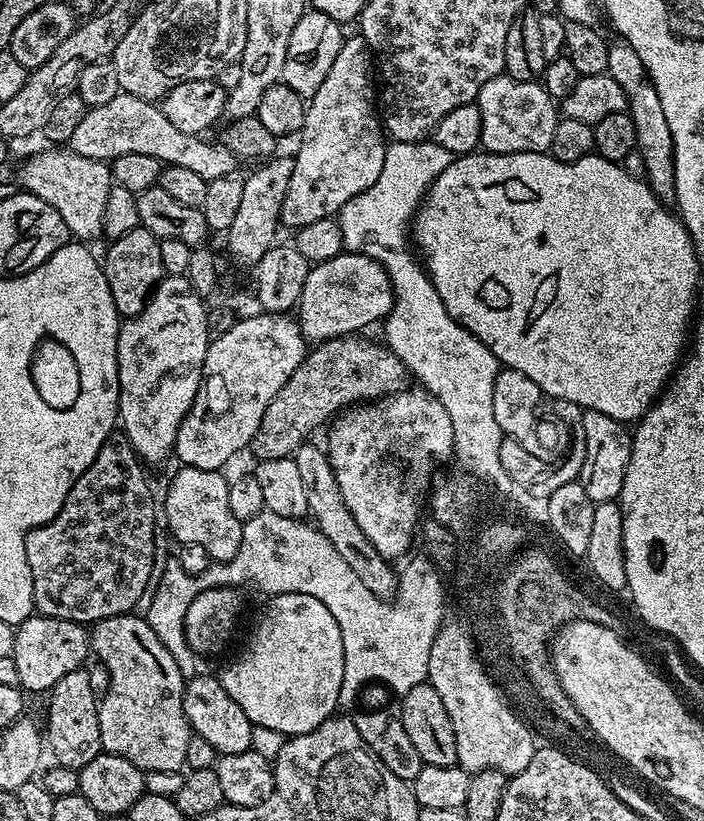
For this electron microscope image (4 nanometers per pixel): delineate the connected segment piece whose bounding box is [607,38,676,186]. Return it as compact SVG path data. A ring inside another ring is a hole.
M619 38L613 39L608 45L608 71L607 75L614 78L614 82L618 82L618 86L622 86L622 92L626 94L628 99L628 116L634 122L634 130L636 131L636 151L642 154L644 159L644 175L643 179L647 183L656 186L659 185L660 172L675 173L676 155L674 154L674 138L670 138L670 125L666 122L666 114L662 111L662 101L658 99L658 90L654 90L652 79L648 76L646 66L642 66L642 58L638 58L634 46L630 46L624 40Z

